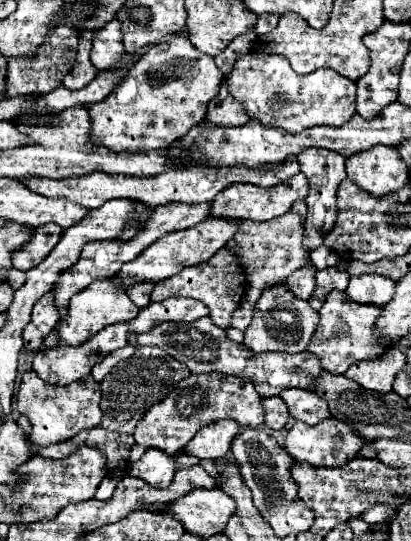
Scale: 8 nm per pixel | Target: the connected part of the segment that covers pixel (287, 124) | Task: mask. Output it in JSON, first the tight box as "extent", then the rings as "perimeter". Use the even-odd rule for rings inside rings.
{"extent":[224,51,356,133],"perimeter":[[[248,51],[238,57],[232,71],[224,77],[230,95],[240,101],[246,113],[266,127],[280,127],[298,133],[314,125],[344,125],[356,113],[356,83],[332,69],[316,69],[298,75],[286,57],[260,55]]]}

